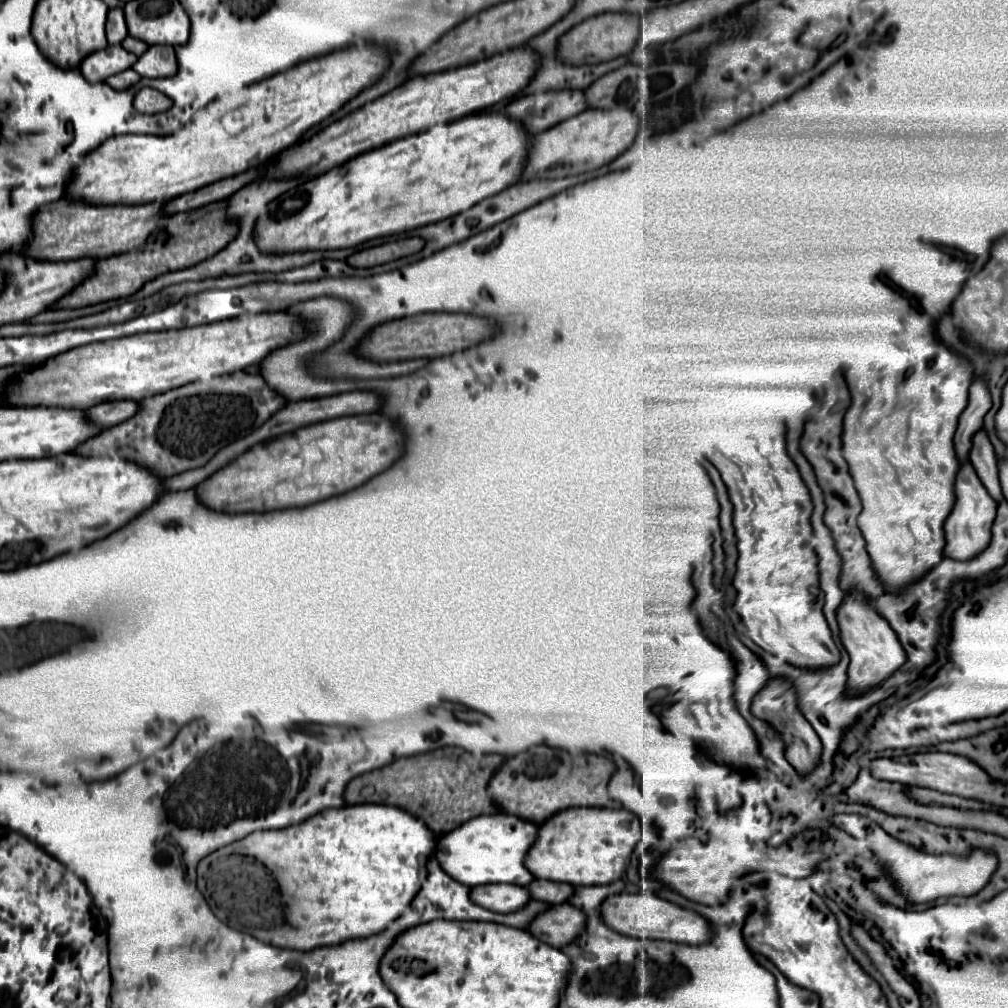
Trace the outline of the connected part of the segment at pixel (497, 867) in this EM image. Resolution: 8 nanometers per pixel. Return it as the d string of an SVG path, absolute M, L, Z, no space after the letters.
M505 812L491 816L477 816L473 820L467 820L461 828L441 836L435 850L435 858L451 878L471 888L497 882L527 886L531 884L531 880L537 880L525 866L527 852L533 848L537 834L539 828L535 824Z

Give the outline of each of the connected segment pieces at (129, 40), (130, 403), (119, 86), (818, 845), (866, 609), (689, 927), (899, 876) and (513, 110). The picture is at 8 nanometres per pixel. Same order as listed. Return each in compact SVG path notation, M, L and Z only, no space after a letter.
M127 36L121 44L123 44L123 48L127 48L129 52L133 52L135 56L141 56L141 54L149 48L143 40L137 40L137 38L133 38L133 36Z
M119 400L119 402L105 402L105 404L97 404L93 408L87 408L87 416L91 416L91 420L95 420L97 424L103 424L105 428L121 424L125 420L129 420L131 416L135 416L135 412L139 408L139 400Z
M123 70L123 72L119 72L119 74L115 74L115 76L109 76L105 82L111 86L111 88L115 88L115 90L125 90L125 88L129 88L131 84L135 84L135 82L139 82L139 74L135 72L135 70Z
M807 828L777 848L755 848L753 846L753 850L751 848L725 848L725 844L685 838L663 856L653 876L657 876L661 882L665 882L669 888L677 890L689 900L715 906L715 904L723 904L729 900L731 886L735 884L737 878L751 874L755 870L773 870L773 872L779 872L783 876L797 878L797 880L813 876L819 864L829 858L829 854L823 856L825 838L827 838L827 832L819 828Z
M851 592L851 596L845 596L841 606L837 608L837 622L843 648L851 658L847 680L849 690L867 690L891 676L905 662L903 646L899 644L893 628L887 624L887 620L883 620L883 616L875 612L875 608L871 608L871 604L867 604L867 600L863 600L863 596L855 596L855 592Z
M617 894L603 902L601 906L605 922L617 932L633 936L633 938L657 938L669 942L683 942L683 944L701 944L711 936L711 924L701 914L681 908L673 902L657 898L653 894Z
M835 814L829 818L829 822L853 838L863 838L867 850L909 904L927 904L937 898L951 896L975 896L989 884L995 872L995 856L987 856L987 852L971 852L971 856L963 856L963 860L959 860L959 856L929 856L927 852L915 852L915 848L909 844L895 840L865 816Z
M549 90L539 94L525 94L511 100L505 112L523 122L531 134L545 132L555 124L587 110L587 100L583 90Z

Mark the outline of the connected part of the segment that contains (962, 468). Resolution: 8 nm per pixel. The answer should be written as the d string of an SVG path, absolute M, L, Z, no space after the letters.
M959 462L957 480L955 480L955 504L945 520L945 556L955 560L969 560L979 554L991 540L991 524L995 518L997 502L985 492L979 476L971 468L971 462Z

